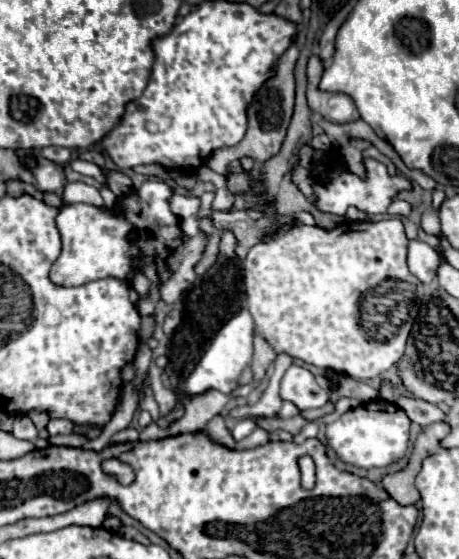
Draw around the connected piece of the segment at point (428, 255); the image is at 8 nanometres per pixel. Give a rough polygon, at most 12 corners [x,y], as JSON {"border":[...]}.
{"border":[[409,242],[409,270],[429,284],[441,264],[439,252]]}

